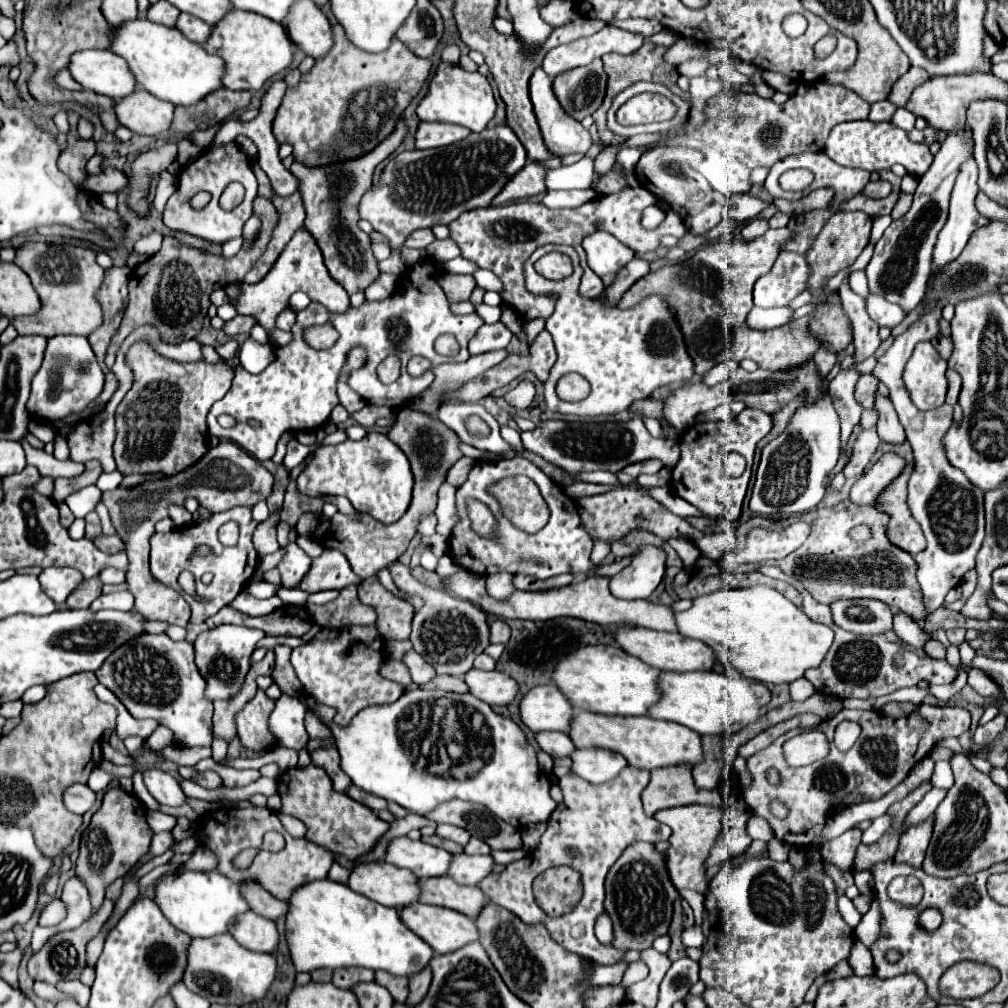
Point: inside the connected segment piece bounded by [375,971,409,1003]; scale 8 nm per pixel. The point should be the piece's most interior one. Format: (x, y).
(397, 986)

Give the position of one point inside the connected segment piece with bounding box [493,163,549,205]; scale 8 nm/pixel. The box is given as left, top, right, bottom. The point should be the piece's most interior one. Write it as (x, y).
(530, 181)

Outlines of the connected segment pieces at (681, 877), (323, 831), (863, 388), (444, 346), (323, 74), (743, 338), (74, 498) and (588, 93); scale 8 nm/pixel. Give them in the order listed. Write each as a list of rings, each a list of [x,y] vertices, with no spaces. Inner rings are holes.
[[[685,805],[685,807],[673,807],[663,809],[655,815],[657,821],[663,821],[673,829],[673,835],[669,837],[671,847],[665,851],[667,855],[667,867],[671,881],[677,889],[693,889],[701,895],[707,895],[709,881],[707,881],[707,857],[709,851],[715,847],[719,831],[721,831],[721,815],[723,809],[715,805]]]
[[[309,765],[307,769],[289,769],[279,777],[279,795],[283,801],[283,813],[301,819],[307,825],[307,839],[315,841],[335,853],[345,855],[349,861],[355,861],[377,845],[377,841],[389,831],[389,823],[381,821],[369,807],[353,801],[345,793],[337,793],[331,785],[329,775]]]
[[[865,373],[859,377],[857,387],[855,387],[855,399],[865,407],[873,407],[875,403],[875,395],[877,395],[877,387],[879,387],[879,379],[873,377],[871,373]]]
[[[443,334],[434,343],[435,351],[440,355],[455,355],[459,352],[459,344],[454,336]]]
[[[333,25],[333,39],[335,39],[335,45],[329,51],[329,55],[317,59],[313,69],[301,77],[299,85],[285,93],[283,103],[279,105],[277,115],[273,119],[273,135],[277,143],[293,145],[295,161],[305,165],[329,165],[329,163],[353,159],[371,151],[377,143],[385,139],[385,135],[389,135],[389,131],[393,131],[397,119],[401,117],[405,107],[411,103],[411,99],[417,95],[421,83],[427,79],[431,69],[429,59],[421,59],[413,55],[405,47],[405,43],[401,43],[399,39],[393,39],[389,51],[377,53],[377,55],[357,49],[347,39],[341,25]],[[387,93],[391,95],[391,101],[393,101],[391,109],[387,107],[389,101],[385,101],[389,99]]]
[[[789,227],[771,229],[753,241],[725,239],[697,251],[691,259],[679,265],[665,265],[663,269],[645,275],[631,285],[619,299],[619,307],[627,309],[639,303],[649,293],[661,293],[673,307],[685,335],[685,345],[695,361],[695,373],[705,375],[723,361],[753,359],[761,369],[789,369],[805,363],[819,349],[817,339],[809,335],[809,315],[795,319],[783,329],[753,329],[747,325],[747,315],[753,309],[753,283],[771,269],[781,247],[795,237]]]
[[[89,485],[89,487],[83,487],[75,493],[71,493],[65,499],[65,503],[69,505],[69,509],[73,511],[76,518],[84,518],[89,511],[95,509],[99,499],[101,499],[101,491],[95,485]]]
[[[595,59],[591,65],[557,75],[553,79],[553,91],[563,109],[581,121],[603,103],[605,83],[607,75],[603,71],[603,65],[599,59]]]

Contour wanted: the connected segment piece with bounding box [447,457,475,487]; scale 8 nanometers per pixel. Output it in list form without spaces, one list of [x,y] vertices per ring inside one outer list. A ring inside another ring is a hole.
[[[461,457],[461,459],[449,469],[449,473],[447,473],[447,481],[449,481],[453,487],[463,485],[465,479],[467,479],[467,473],[469,473],[469,469],[471,469],[473,463],[475,463],[475,461],[469,459],[469,457]]]

